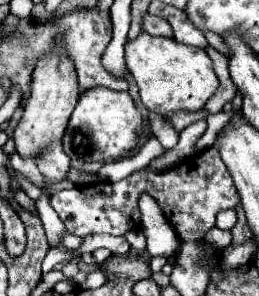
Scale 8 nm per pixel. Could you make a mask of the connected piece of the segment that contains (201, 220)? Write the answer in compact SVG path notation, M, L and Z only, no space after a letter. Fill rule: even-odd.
M216 146L182 160L178 166L154 172L150 168L138 170L120 182L98 182L88 186L74 186L70 190L54 192L50 198L52 208L64 222L66 230L74 236L88 236L88 234L110 234L110 236L124 236L128 230L140 226L140 212L138 212L138 196L148 192L160 204L164 216L176 230L176 234L184 240L200 240L206 230L214 226L216 214L226 208L236 208L240 202L238 192L234 188L232 176L224 166L220 152Z

